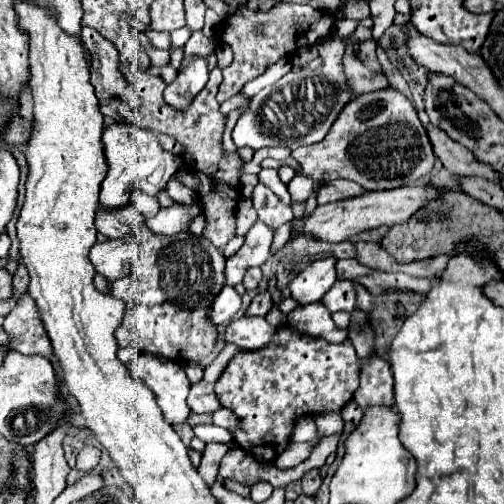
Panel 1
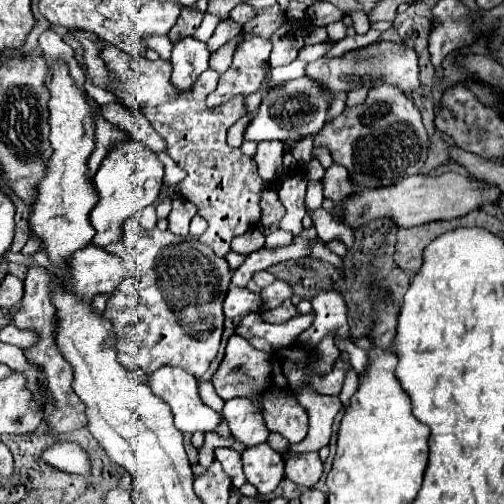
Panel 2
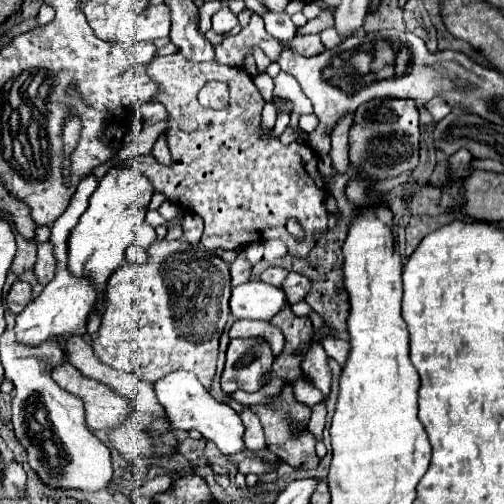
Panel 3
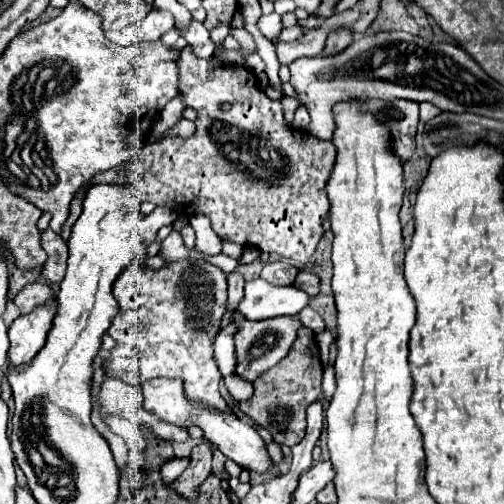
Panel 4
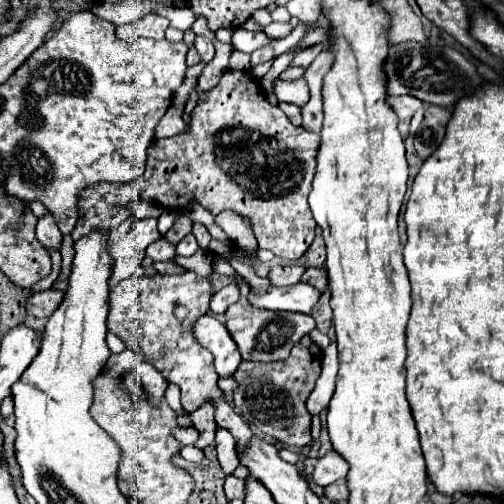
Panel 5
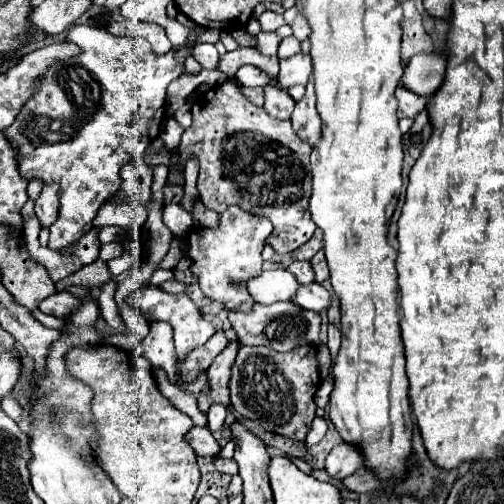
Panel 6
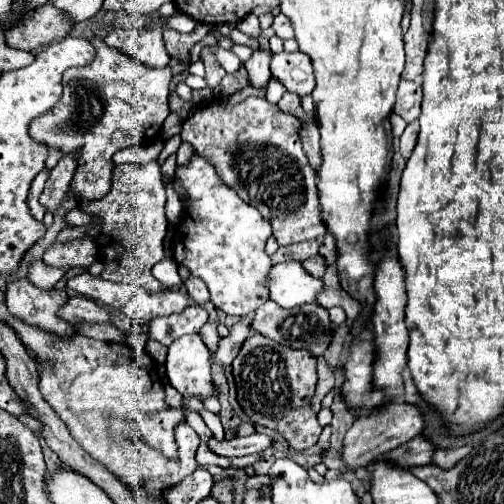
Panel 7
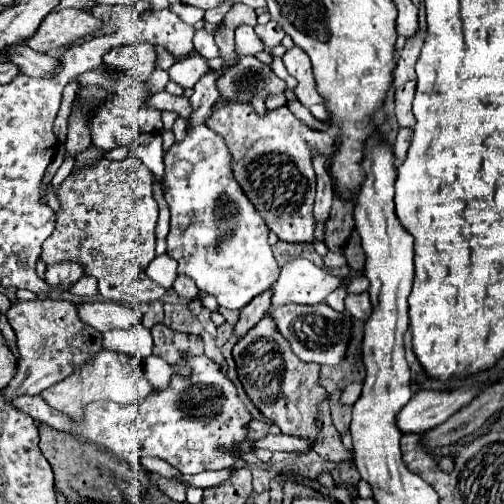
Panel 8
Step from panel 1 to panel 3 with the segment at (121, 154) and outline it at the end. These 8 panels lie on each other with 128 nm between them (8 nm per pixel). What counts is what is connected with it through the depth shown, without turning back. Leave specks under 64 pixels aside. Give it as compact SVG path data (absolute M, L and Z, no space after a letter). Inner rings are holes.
M138 166L130 168L110 168L90 196L88 210L80 216L68 240L68 264L72 274L90 276L100 292L100 304L104 294L104 284L120 262L124 260L124 250L134 242L134 226L144 222L148 204L152 200L152 182Z

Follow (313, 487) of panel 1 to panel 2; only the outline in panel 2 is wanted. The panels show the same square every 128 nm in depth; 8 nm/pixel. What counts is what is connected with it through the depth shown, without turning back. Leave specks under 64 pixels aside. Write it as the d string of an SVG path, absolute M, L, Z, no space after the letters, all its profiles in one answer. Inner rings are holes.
M308 452L304 456L288 456L286 460L286 478L312 488L322 476L322 460L316 452Z

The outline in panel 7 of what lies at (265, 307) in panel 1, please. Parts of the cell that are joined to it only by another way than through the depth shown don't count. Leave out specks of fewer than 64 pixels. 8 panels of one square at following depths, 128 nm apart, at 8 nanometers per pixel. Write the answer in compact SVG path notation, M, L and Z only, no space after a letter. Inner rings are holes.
M326 234L326 236L324 236L322 246L320 246L320 252L318 252L318 254L322 254L322 258L326 260L326 266L330 266L330 264L334 264L334 262L336 262L336 244L334 244L334 240L332 240L332 236L330 236L330 234Z

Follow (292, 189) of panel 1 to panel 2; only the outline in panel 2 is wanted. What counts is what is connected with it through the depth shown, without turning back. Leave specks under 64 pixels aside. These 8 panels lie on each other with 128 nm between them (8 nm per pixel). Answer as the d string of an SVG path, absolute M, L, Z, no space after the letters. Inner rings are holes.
M311 159L308 163L306 178L308 178L308 180L320 181L324 177L325 172L326 170L324 170L318 160Z

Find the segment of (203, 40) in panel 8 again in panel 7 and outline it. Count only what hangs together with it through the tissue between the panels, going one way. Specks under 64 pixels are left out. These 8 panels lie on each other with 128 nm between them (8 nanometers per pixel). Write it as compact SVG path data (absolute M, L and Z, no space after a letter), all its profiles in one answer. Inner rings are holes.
M214 46L214 56L216 56L216 60L224 66L224 70L226 72L238 72L242 66L244 66L244 62L234 54L234 52L230 52L230 50L222 50L222 48L218 48L218 46Z

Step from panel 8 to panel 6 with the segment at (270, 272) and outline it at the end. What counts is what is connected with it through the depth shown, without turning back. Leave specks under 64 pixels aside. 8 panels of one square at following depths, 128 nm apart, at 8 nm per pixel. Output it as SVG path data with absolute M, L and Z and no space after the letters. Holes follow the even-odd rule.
M196 44L194 50L192 50L192 56L200 62L202 68L208 68L208 70L216 68L218 58L220 58L214 44ZM230 206L222 214L222 224L218 228L192 228L188 234L190 242L190 270L198 276L202 292L226 304L226 310L248 312L254 300L248 296L246 280L262 272L262 248L264 240L272 232L272 222L242 210L240 206Z

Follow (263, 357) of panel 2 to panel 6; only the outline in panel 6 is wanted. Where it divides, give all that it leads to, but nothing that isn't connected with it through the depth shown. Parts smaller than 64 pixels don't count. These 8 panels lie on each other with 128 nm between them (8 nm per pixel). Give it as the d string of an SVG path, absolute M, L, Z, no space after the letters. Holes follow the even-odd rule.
M276 302L270 306L254 304L250 312L230 312L228 320L236 332L238 344L242 346L268 346L276 352L290 352L300 344L318 344L320 334L320 316L316 312L308 312L296 308L292 302Z

